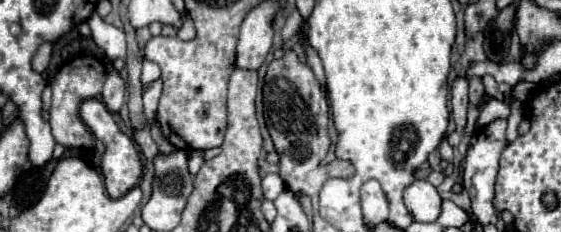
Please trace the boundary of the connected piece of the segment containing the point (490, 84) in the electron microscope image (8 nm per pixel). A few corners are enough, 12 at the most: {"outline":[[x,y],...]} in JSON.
{"outline":[[490,75],[482,77],[486,94],[503,101],[498,83]]}

